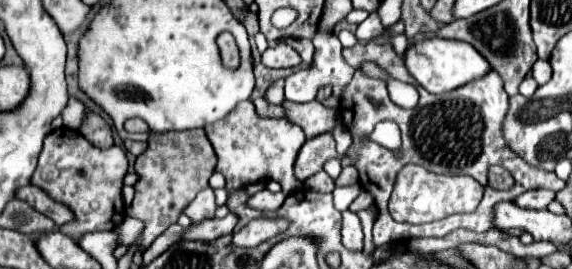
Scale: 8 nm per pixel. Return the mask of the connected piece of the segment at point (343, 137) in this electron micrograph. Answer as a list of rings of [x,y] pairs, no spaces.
[[[335,131],[333,137],[335,137],[335,141],[337,141],[337,153],[339,153],[339,155],[345,155],[345,151],[349,149],[349,143],[351,143],[349,131]]]

